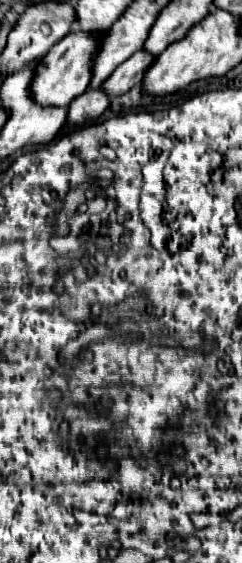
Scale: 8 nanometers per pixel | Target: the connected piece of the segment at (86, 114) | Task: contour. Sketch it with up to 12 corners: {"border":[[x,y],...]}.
{"border":[[90,88],[68,106],[68,124],[96,120],[110,108],[102,88]]}

